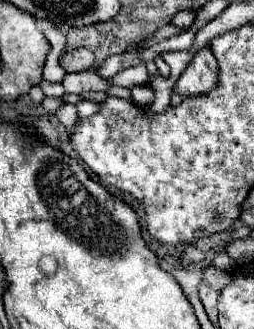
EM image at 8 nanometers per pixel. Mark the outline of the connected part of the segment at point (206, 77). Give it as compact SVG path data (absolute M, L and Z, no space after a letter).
M206 45L202 49L194 51L192 61L184 69L184 73L180 75L178 83L174 85L174 91L180 93L182 97L206 93L216 85L216 79L218 79L216 71L218 71L216 59L214 59L210 47Z

